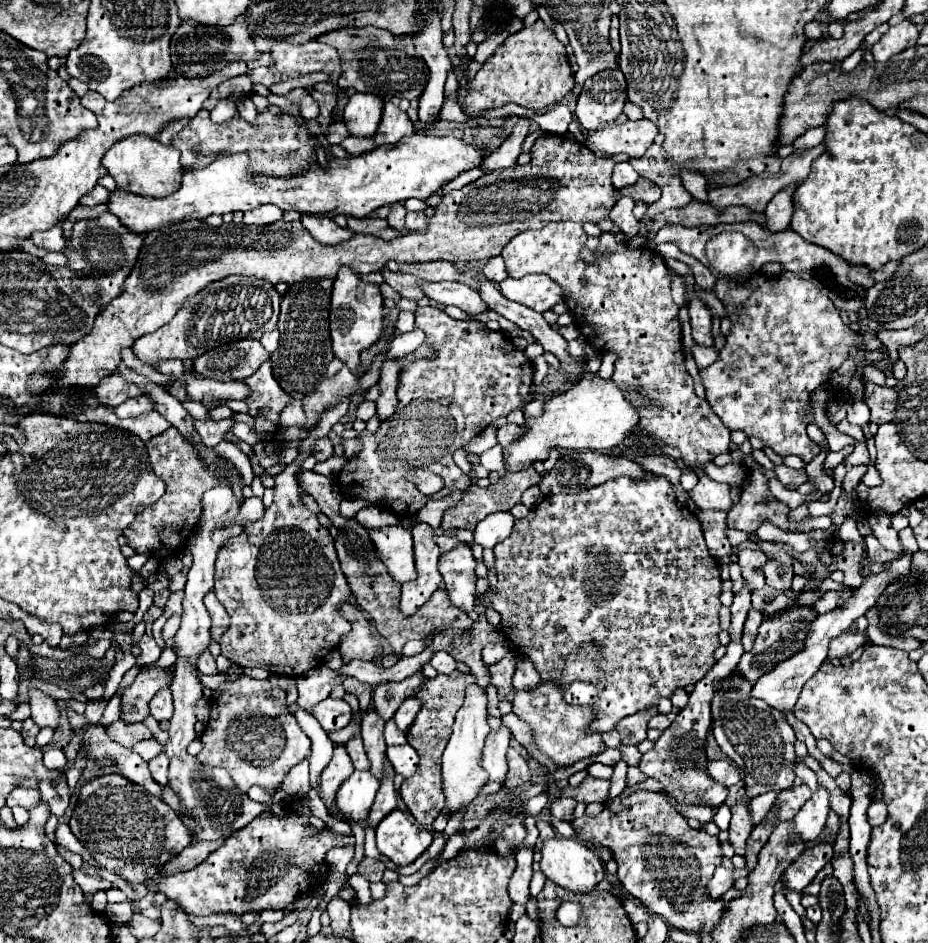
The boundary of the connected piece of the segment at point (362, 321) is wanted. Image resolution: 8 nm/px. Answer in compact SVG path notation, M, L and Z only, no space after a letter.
M340 269L332 287L330 339L332 339L334 357L338 357L352 373L362 371L360 353L370 349L382 337L382 329L384 329L382 319L384 319L384 305L382 305L382 295L378 287L364 283L350 269Z

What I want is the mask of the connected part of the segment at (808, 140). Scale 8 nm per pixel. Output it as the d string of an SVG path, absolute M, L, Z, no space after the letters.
M816 127L816 129L808 129L804 135L800 135L792 145L794 147L802 147L802 149L812 149L814 145L820 145L824 141L824 127Z

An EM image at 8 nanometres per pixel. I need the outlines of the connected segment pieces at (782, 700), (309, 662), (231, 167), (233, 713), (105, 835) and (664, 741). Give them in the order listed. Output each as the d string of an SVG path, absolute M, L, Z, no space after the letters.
M906 553L906 555L900 557L900 559L890 561L890 563L888 563L888 569L886 569L884 573L880 573L880 575L876 575L876 577L864 579L862 587L856 589L856 591L852 593L852 597L850 597L848 601L844 601L840 607L836 607L836 609L830 611L830 613L818 615L818 617L814 619L814 623L810 625L810 629L808 629L808 635L806 635L806 641L804 641L802 651L798 651L796 655L780 661L770 673L764 673L764 677L760 677L758 683L752 687L752 693L750 693L750 695L752 695L754 699L766 701L770 707L776 707L776 709L780 709L780 711L782 711L782 709L792 711L794 705L796 705L796 701L798 701L798 697L800 697L800 691L802 691L804 683L806 683L806 681L816 673L816 669L826 661L830 639L834 639L834 637L838 637L842 631L850 629L852 623L854 623L860 615L864 615L864 613L876 603L876 599L880 597L882 589L888 587L888 583L890 583L894 577L900 577L900 575L908 573L908 571L910 571L910 561L912 561L912 555L910 555L910 553Z
M346 397L324 413L318 427L312 429L312 435L302 441L302 451L298 459L288 465L280 475L276 475L276 499L272 507L264 511L264 517L260 521L246 525L246 533L242 533L240 537L232 537L232 541L228 541L218 553L214 593L232 619L228 633L224 633L224 637L220 639L220 647L222 655L242 667L266 667L272 675L298 677L322 665L326 655L338 647L342 633L350 631L350 625L340 617L340 613L336 613L336 605L340 605L340 601L350 601L350 589L334 551L334 539L330 537L330 531L320 525L318 517L300 501L300 487L296 483L296 467L302 463L302 459L310 455L308 449L314 445L316 439L324 437L334 423L340 421L348 407L350 399Z
M416 131L396 145L384 145L350 159L332 159L328 161L326 171L316 163L300 177L248 177L246 157L218 157L202 169L184 171L180 189L168 197L154 199L114 189L106 203L108 211L120 217L124 227L132 233L148 233L166 223L186 219L206 219L214 213L246 213L264 203L272 203L282 211L292 209L302 215L350 215L362 219L384 205L406 201L410 197L426 199L452 181L460 171L474 169L480 163L482 151L476 145L468 145L456 137L434 137Z
M244 675L234 683L224 681L212 693L210 721L200 735L204 749L198 761L228 769L236 787L244 793L252 785L264 789L280 787L290 767L310 755L310 739L286 705L286 691L270 685L270 681L256 681Z
M116 773L96 777L80 789L80 797L70 819L70 829L100 867L134 883L144 883L154 877L160 865L176 857L176 853L192 843L188 827L170 805L150 795L126 799L124 777Z
M744 585L742 591L734 597L734 603L730 607L732 623L730 623L728 633L730 633L732 641L726 647L726 655L720 661L716 661L716 665L704 675L702 681L696 683L694 691L690 693L688 705L676 715L672 725L662 733L662 737L656 741L654 749L642 755L642 761L638 765L644 775L658 779L664 785L666 793L670 797L674 797L676 803L680 803L680 805L708 805L708 807L716 809L718 805L722 805L726 801L728 789L724 785L718 785L716 781L712 781L708 777L708 773L704 773L704 765L708 761L706 753L704 753L704 745L706 745L706 733L712 723L712 715L710 715L712 693L716 693L716 689L720 689L720 681L736 669L736 665L744 653L740 637L742 637L742 627L744 627L748 609L750 609L750 589L748 589L748 585Z

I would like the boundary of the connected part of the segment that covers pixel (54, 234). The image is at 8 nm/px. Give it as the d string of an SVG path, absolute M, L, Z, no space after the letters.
M58 223L48 231L34 232L31 241L38 247L43 248L47 252L64 253L66 242L62 235L62 224Z

